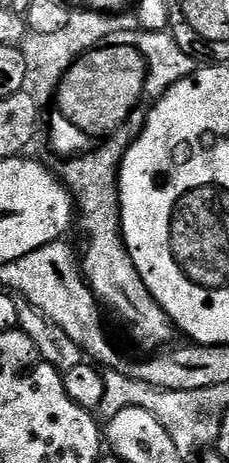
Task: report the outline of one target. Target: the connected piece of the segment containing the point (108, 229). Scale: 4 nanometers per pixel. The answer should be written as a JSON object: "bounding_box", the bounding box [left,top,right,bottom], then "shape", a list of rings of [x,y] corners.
{"bounding_box":[56,119,177,347],"shape":[[[135,119],[138,133],[121,133],[121,141],[105,145],[103,153],[79,155],[73,161],[57,161],[56,178],[64,181],[75,192],[75,201],[79,204],[79,229],[87,242],[81,249],[81,268],[83,280],[92,289],[96,297],[108,310],[111,309],[131,328],[131,333],[143,345],[151,347],[167,347],[177,337],[175,324],[169,315],[153,299],[149,287],[141,279],[137,267],[133,267],[133,259],[127,254],[123,243],[123,231],[119,219],[119,164],[129,147],[139,137],[147,119]]]}

